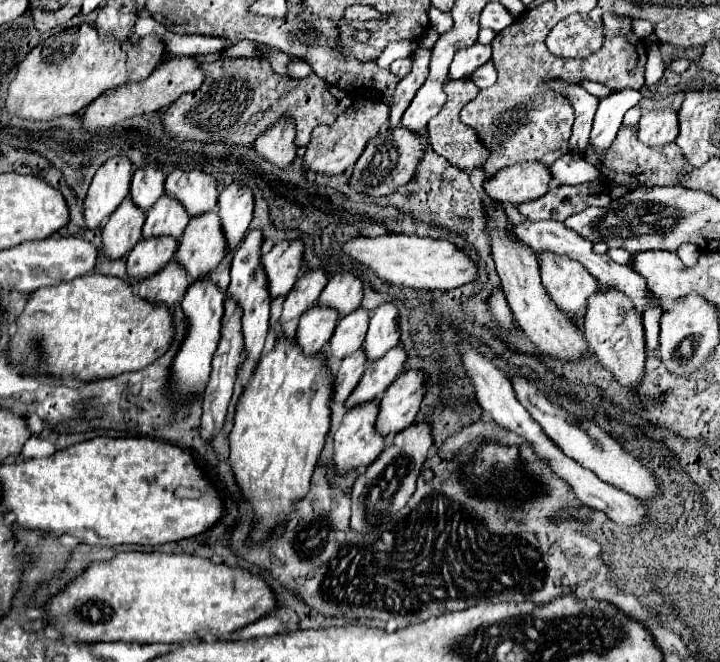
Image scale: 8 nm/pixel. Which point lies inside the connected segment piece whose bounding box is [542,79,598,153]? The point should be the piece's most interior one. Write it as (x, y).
(585, 105)

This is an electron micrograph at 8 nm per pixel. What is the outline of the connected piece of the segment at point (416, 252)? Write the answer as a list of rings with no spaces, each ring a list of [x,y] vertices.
[[[380,235],[380,237],[352,237],[340,247],[342,253],[358,261],[360,265],[374,271],[374,275],[388,283],[398,287],[412,287],[412,289],[440,289],[448,291],[454,287],[460,287],[468,281],[474,281],[476,267],[470,261],[466,253],[456,249],[448,241],[436,241],[436,239],[422,239],[414,235]]]

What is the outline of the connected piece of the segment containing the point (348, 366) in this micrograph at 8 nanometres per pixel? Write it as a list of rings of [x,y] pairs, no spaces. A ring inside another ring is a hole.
[[[362,349],[356,351],[354,355],[348,355],[348,359],[342,361],[340,369],[334,373],[334,393],[332,393],[334,403],[344,403],[346,401],[350,391],[360,381],[360,375],[362,375],[364,367],[366,367],[366,357],[364,357]]]

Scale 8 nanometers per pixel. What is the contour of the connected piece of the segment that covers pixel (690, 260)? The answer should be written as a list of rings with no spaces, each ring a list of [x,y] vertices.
[[[684,243],[684,245],[682,245],[678,251],[676,251],[676,255],[682,259],[682,263],[684,263],[684,265],[694,267],[694,265],[698,263],[700,249],[698,249],[696,245],[692,245],[692,243]]]

